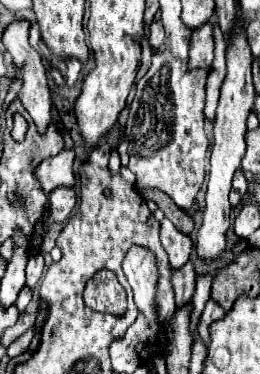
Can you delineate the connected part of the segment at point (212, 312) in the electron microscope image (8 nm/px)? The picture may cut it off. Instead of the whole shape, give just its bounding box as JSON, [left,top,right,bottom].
[198,299,226,347]

